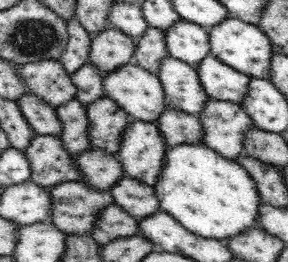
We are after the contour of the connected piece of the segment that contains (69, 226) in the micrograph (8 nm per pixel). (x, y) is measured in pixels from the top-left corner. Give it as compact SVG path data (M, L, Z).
M83 182L60 184L50 190L53 197L50 222L67 234L92 234L98 215L115 204L110 191L101 192Z

